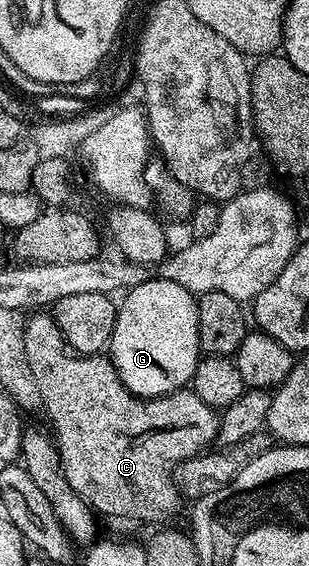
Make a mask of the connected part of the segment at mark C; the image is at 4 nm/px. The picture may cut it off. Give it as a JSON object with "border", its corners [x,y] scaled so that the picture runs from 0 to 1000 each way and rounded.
{"border":[[[168,557],[97,558],[107,560],[81,565],[87,640],[126,682],[133,721],[172,746],[165,763],[230,866],[265,876],[304,906],[330,913],[408,912],[417,919],[495,926],[505,919],[534,919],[566,910],[573,896],[592,890],[566,846],[573,827],[595,813],[660,800],[699,779],[706,723],[670,717],[670,710],[657,710],[657,703],[634,700],[621,689],[544,693],[534,700],[492,703],[424,696],[398,682],[350,627],[252,625],[214,608]]]}

